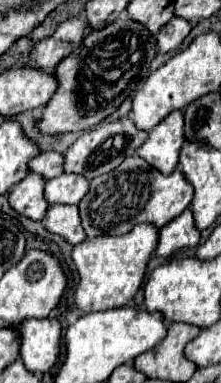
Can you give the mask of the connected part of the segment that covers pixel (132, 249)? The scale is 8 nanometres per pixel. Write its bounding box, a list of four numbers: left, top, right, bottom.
[72,223,158,313]

